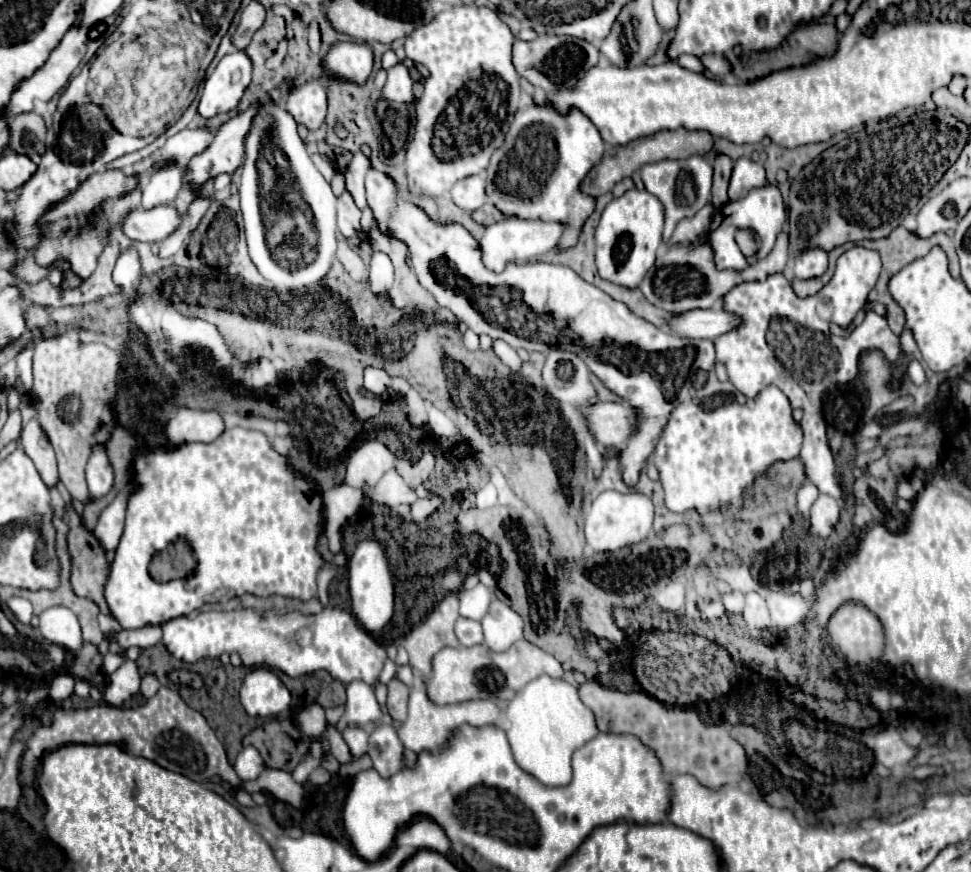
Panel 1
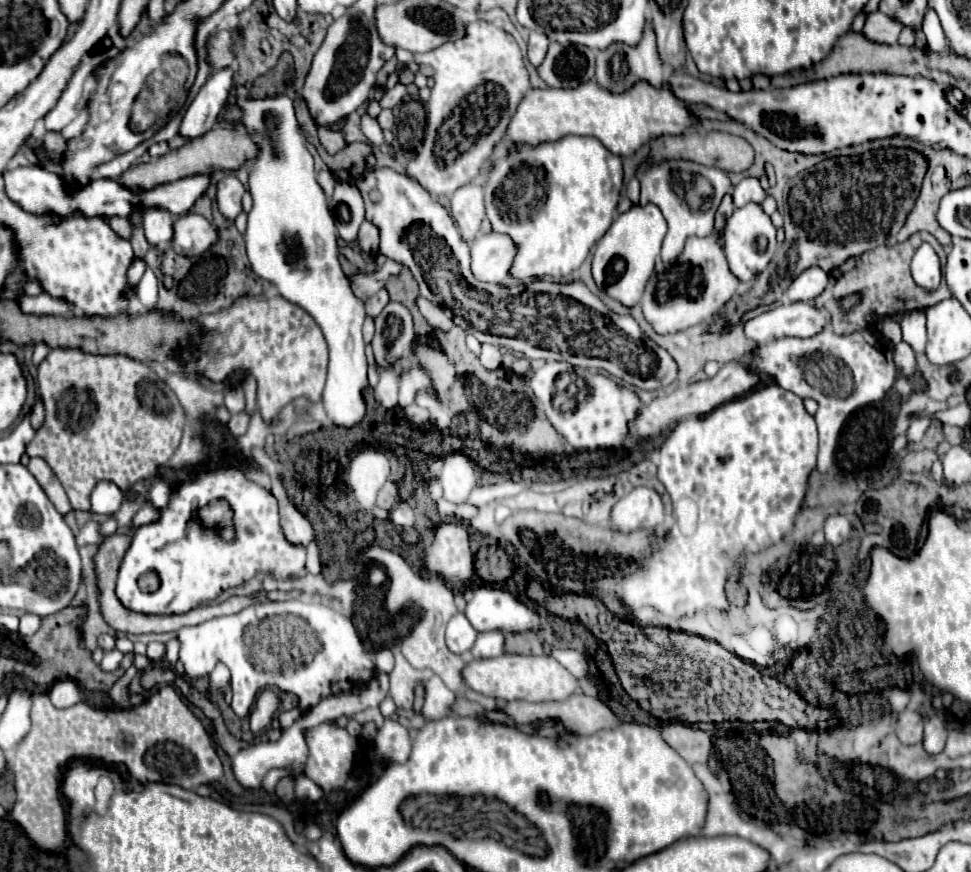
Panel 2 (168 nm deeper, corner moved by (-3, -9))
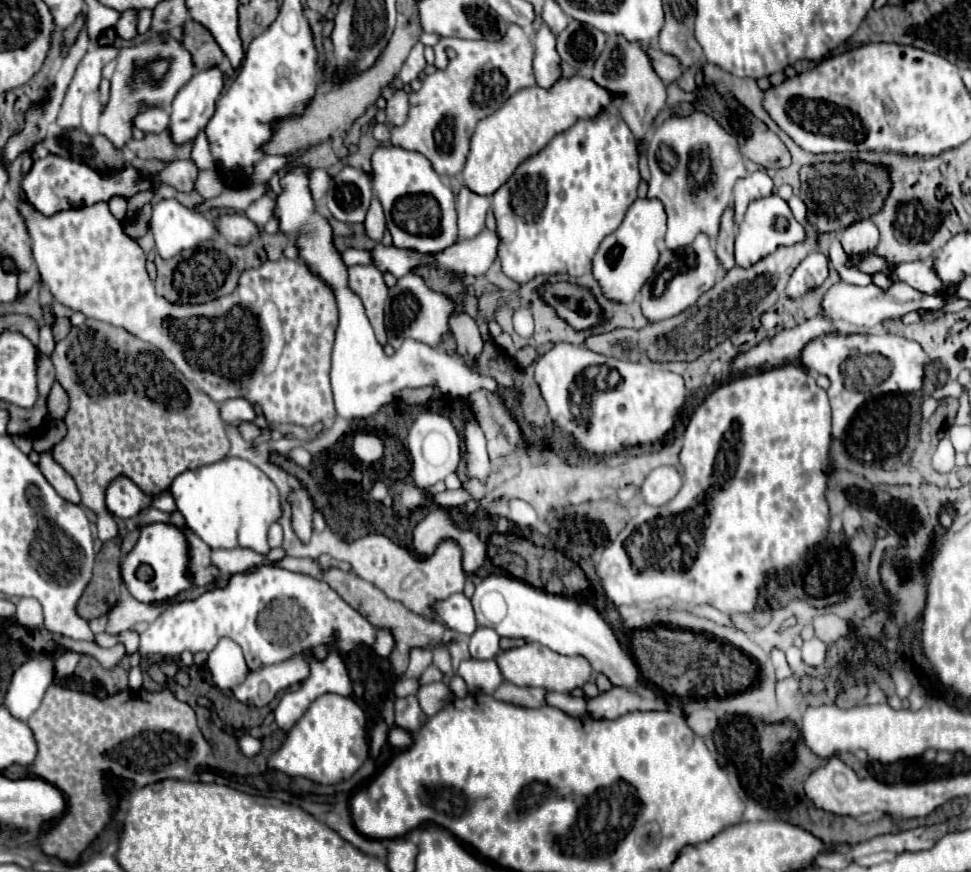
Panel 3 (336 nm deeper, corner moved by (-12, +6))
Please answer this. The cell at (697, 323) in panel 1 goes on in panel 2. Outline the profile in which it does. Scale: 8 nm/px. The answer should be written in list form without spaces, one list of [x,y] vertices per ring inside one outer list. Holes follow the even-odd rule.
[[[784,302],[774,310],[762,312],[760,316],[744,322],[744,336],[762,344],[782,336],[810,338],[824,326],[830,326],[828,316],[816,310],[812,302]]]

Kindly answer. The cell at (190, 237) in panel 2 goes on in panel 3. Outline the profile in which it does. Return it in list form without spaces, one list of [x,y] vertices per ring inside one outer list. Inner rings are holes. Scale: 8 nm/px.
[[[237,213],[223,215],[217,227],[219,227],[219,233],[233,245],[247,245],[251,239],[255,239],[261,233],[261,229],[251,219]]]

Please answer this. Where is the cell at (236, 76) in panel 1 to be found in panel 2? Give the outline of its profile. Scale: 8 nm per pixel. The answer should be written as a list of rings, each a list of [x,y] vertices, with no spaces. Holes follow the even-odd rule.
[[[220,68],[210,74],[208,82],[198,92],[198,96],[194,98],[194,102],[190,104],[182,118],[180,126],[182,136],[198,138],[214,126],[214,120],[224,110],[230,90],[234,88],[234,76],[236,72],[232,68]]]

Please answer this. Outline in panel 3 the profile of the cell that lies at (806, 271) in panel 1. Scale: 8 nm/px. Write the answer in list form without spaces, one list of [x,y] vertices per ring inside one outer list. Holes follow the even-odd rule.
[[[809,253],[791,273],[791,279],[787,283],[787,297],[797,299],[805,295],[811,289],[817,289],[823,285],[823,281],[829,275],[829,261],[823,253]]]

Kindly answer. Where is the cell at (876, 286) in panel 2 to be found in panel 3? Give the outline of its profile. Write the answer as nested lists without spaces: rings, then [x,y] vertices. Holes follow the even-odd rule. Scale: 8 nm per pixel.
[[[861,257],[861,259],[855,259],[853,261],[855,263],[855,267],[859,269],[859,271],[863,271],[863,273],[879,273],[879,271],[883,271],[885,267],[887,267],[887,263],[881,259],[881,257]]]

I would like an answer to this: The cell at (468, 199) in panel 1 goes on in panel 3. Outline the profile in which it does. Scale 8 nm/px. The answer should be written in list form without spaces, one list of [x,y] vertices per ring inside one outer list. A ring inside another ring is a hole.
[[[465,187],[461,189],[461,193],[457,195],[459,239],[471,239],[485,229],[487,207],[489,207],[489,197],[475,195]]]

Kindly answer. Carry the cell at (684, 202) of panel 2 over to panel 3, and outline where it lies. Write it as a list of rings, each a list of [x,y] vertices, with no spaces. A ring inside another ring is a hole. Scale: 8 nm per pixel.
[[[693,111],[691,115],[671,115],[655,127],[647,159],[651,169],[649,199],[659,199],[667,213],[665,243],[669,249],[691,245],[699,233],[707,233],[715,241],[719,219],[733,201],[733,185],[747,175],[739,143],[713,117]]]

